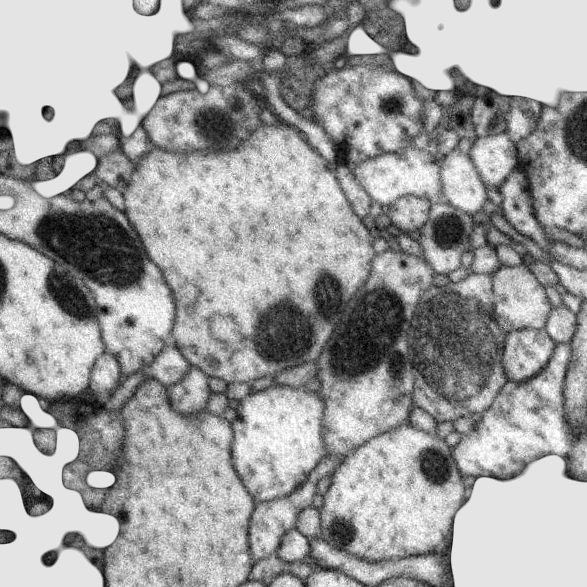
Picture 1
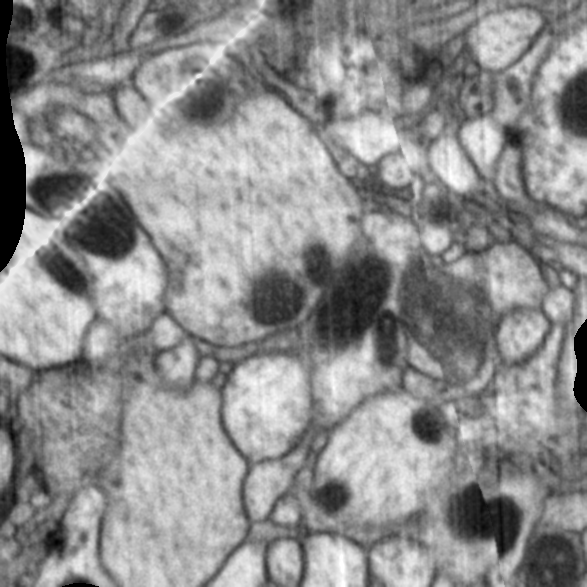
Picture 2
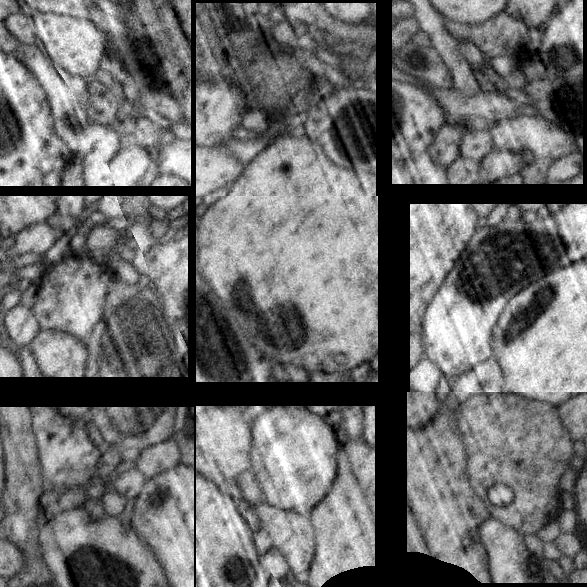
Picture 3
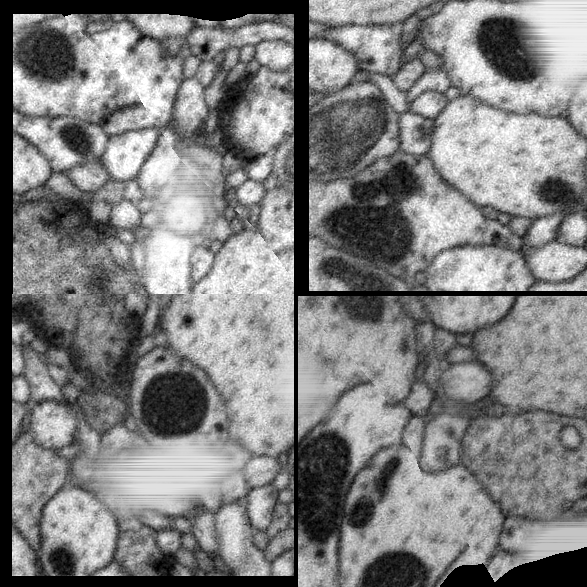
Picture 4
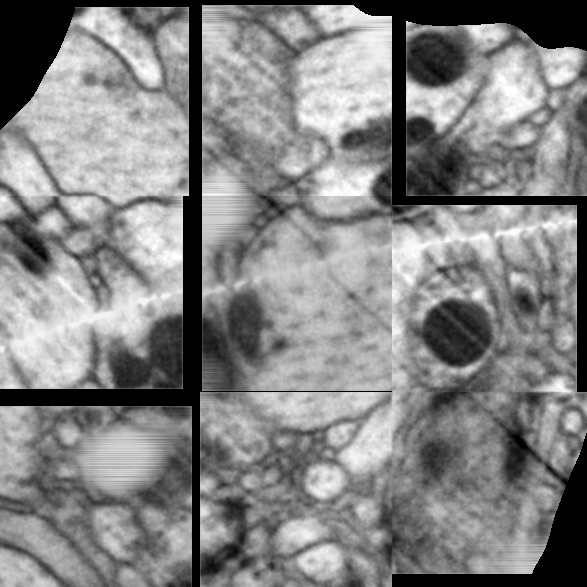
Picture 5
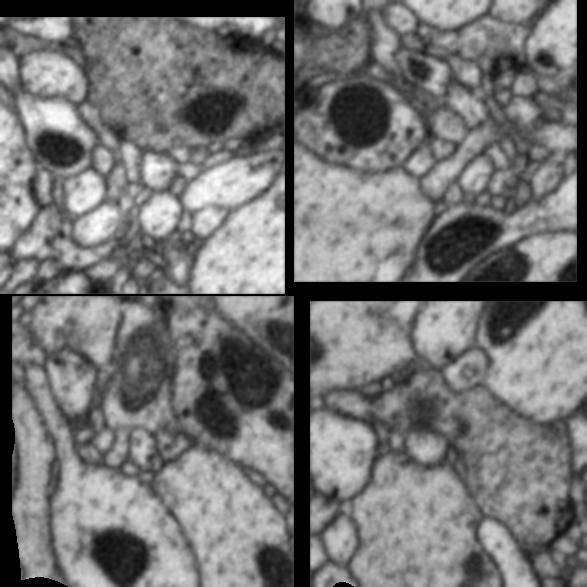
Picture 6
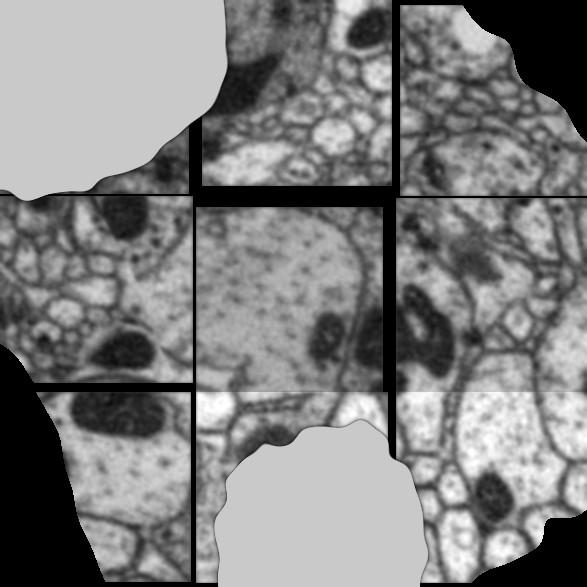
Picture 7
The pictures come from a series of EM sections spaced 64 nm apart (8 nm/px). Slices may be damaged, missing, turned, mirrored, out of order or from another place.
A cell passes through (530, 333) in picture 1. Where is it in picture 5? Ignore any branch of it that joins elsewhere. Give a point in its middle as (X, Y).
(115, 529)

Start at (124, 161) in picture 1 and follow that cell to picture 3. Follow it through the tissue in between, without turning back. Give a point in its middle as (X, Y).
(463, 175)

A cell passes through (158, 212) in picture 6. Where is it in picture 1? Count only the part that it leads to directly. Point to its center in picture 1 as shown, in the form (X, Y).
(409, 214)

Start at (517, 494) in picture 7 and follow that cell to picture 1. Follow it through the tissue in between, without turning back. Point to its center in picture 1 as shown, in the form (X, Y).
(395, 498)

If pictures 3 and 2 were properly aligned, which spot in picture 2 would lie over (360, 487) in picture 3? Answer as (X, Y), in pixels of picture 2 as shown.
(197, 436)

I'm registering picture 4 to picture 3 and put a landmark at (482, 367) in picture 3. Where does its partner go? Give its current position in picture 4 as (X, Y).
(430, 459)

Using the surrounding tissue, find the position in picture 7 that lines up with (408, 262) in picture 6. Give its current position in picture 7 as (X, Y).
(180, 356)

